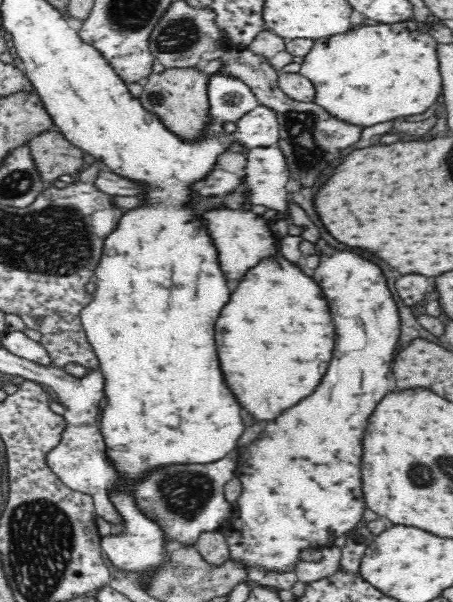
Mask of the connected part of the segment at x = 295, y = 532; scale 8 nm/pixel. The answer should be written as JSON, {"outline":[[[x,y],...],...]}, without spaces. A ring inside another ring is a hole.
{"outline":[[[325,252],[321,254],[319,266],[313,270],[311,278],[319,284],[319,288],[323,288],[333,320],[347,324],[357,322],[365,332],[365,344],[357,352],[337,350],[323,384],[319,384],[315,394],[295,404],[279,420],[269,422],[263,434],[247,446],[247,460],[239,460],[238,479],[242,493],[231,504],[235,514],[231,515],[219,532],[228,541],[230,560],[247,571],[263,568],[267,572],[295,572],[305,550],[333,547],[339,536],[351,532],[363,520],[366,508],[361,474],[363,436],[375,406],[391,392],[387,374],[391,372],[391,360],[401,326],[395,302],[385,286],[385,280],[377,278],[379,274],[381,270],[375,264],[367,262],[355,252]]]}

